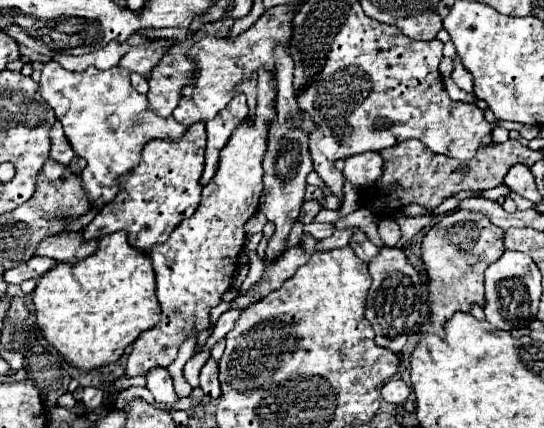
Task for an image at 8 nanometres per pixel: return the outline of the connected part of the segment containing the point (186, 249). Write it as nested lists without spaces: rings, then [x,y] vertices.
[[[258,70],[258,102],[256,102],[256,114],[248,116],[246,122],[242,122],[240,126],[236,126],[234,136],[230,136],[228,144],[222,148],[220,152],[220,164],[218,170],[214,174],[214,178],[204,186],[202,190],[202,202],[198,206],[198,210],[194,212],[194,216],[186,218],[164,244],[154,244],[154,248],[150,250],[150,258],[154,264],[154,272],[156,272],[156,296],[158,302],[162,306],[162,318],[160,322],[152,328],[142,332],[134,344],[132,344],[132,352],[128,356],[128,364],[126,364],[126,378],[134,378],[140,374],[146,374],[150,368],[154,366],[168,366],[176,360],[178,356],[178,348],[180,344],[190,338],[190,336],[198,336],[200,332],[208,330],[210,326],[210,310],[220,304],[222,294],[230,288],[230,278],[232,272],[238,266],[238,254],[244,246],[246,234],[244,234],[244,224],[246,220],[258,210],[258,200],[262,194],[262,158],[266,154],[266,138],[268,138],[268,130],[272,126],[272,120],[276,118],[276,108],[274,108],[274,100],[276,100],[276,74],[270,74],[268,70]]]

